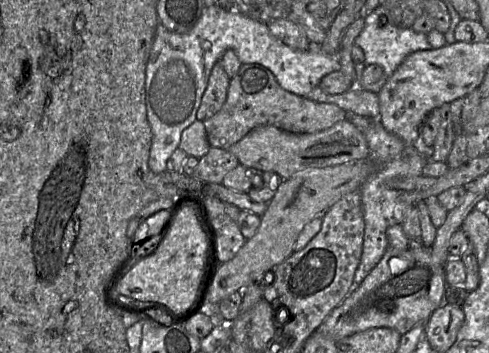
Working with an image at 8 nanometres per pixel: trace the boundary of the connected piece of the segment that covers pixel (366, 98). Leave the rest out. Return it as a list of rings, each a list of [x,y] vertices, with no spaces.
[[[354,83],[348,91],[336,95],[326,93],[318,85],[310,92],[308,97],[317,102],[336,104],[346,112],[353,112],[361,116],[379,119],[379,95],[362,89]]]

